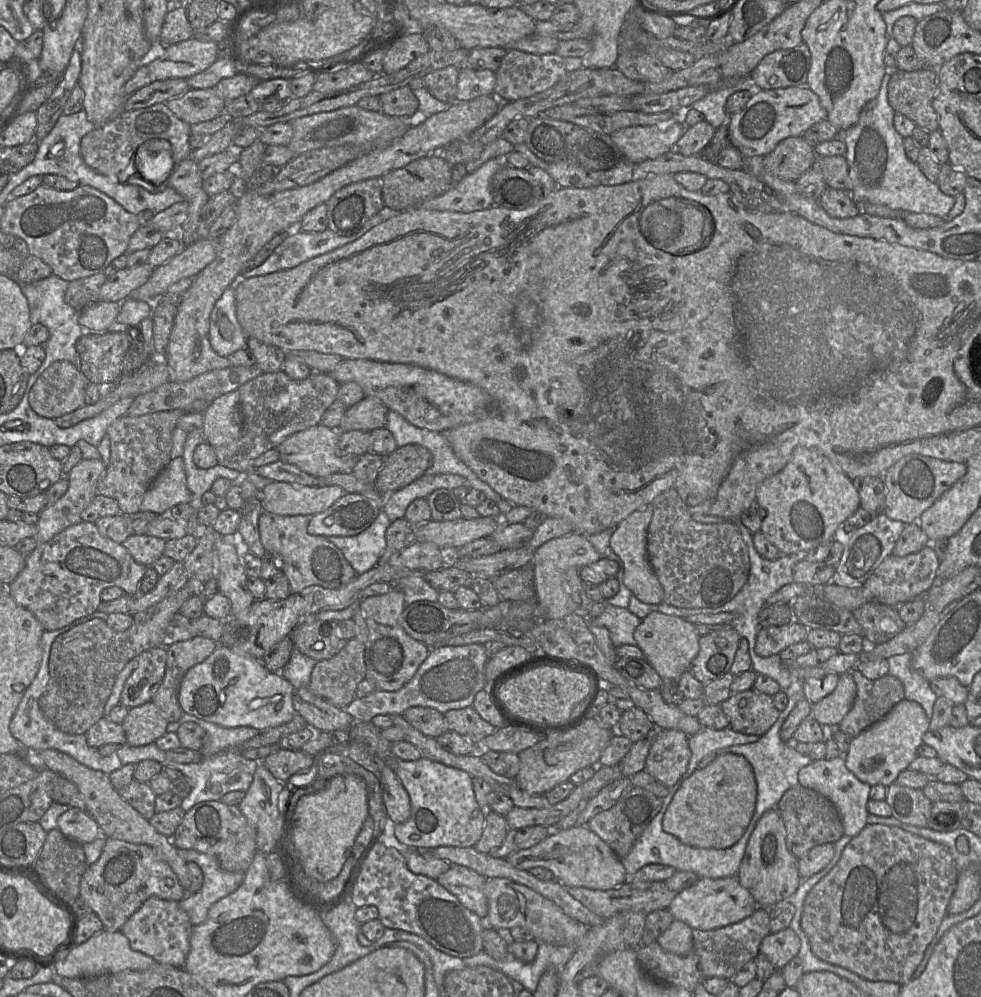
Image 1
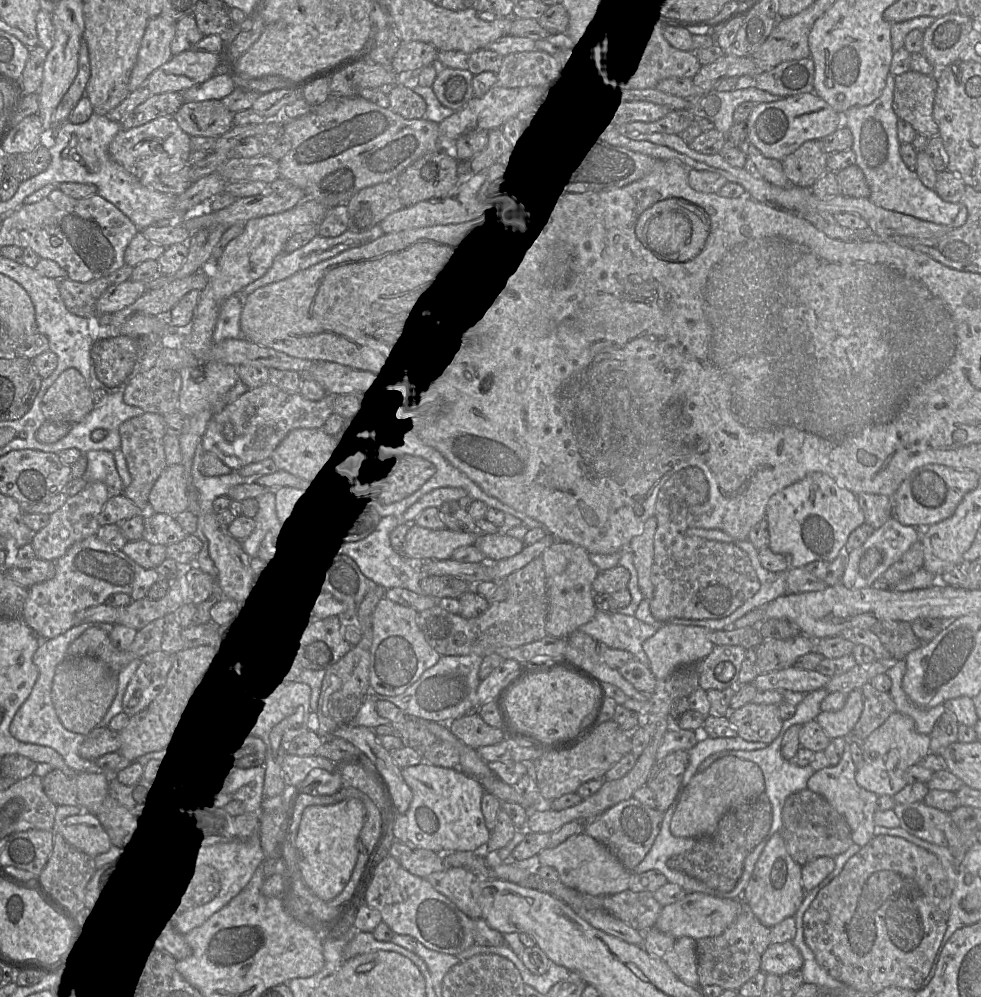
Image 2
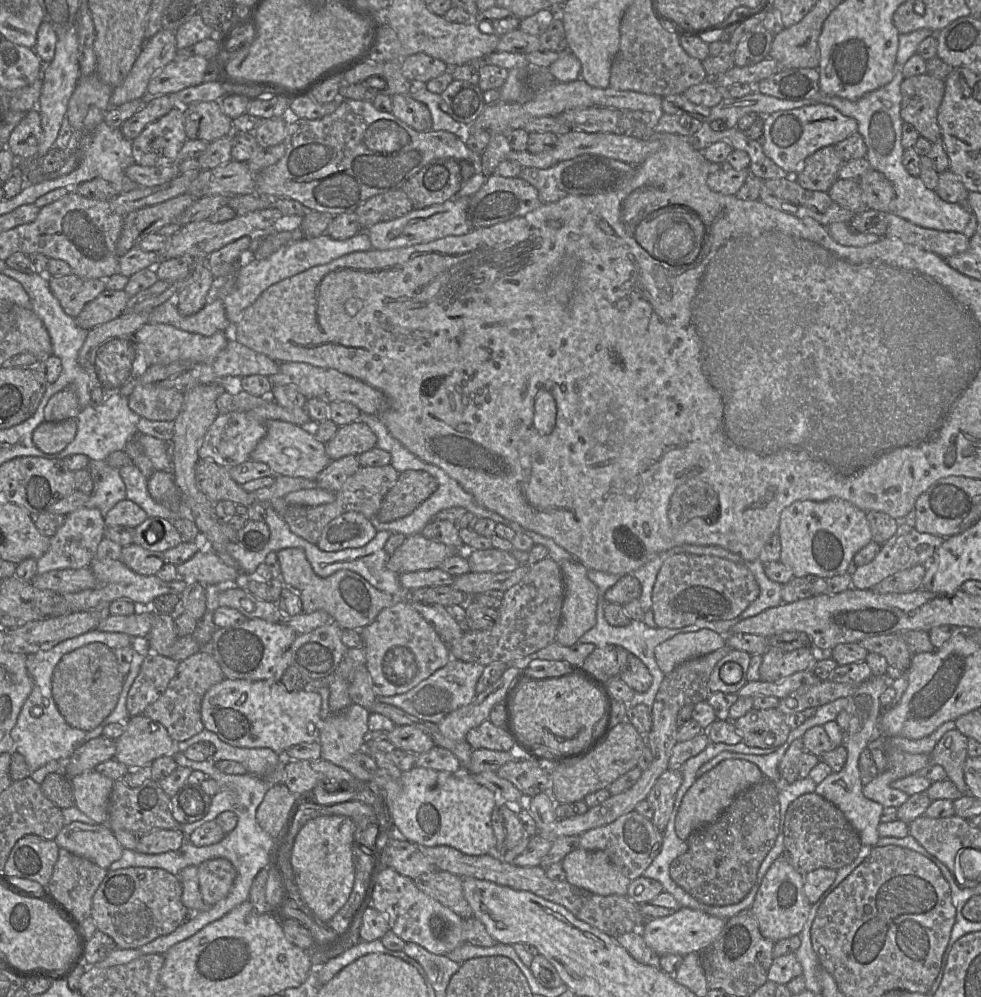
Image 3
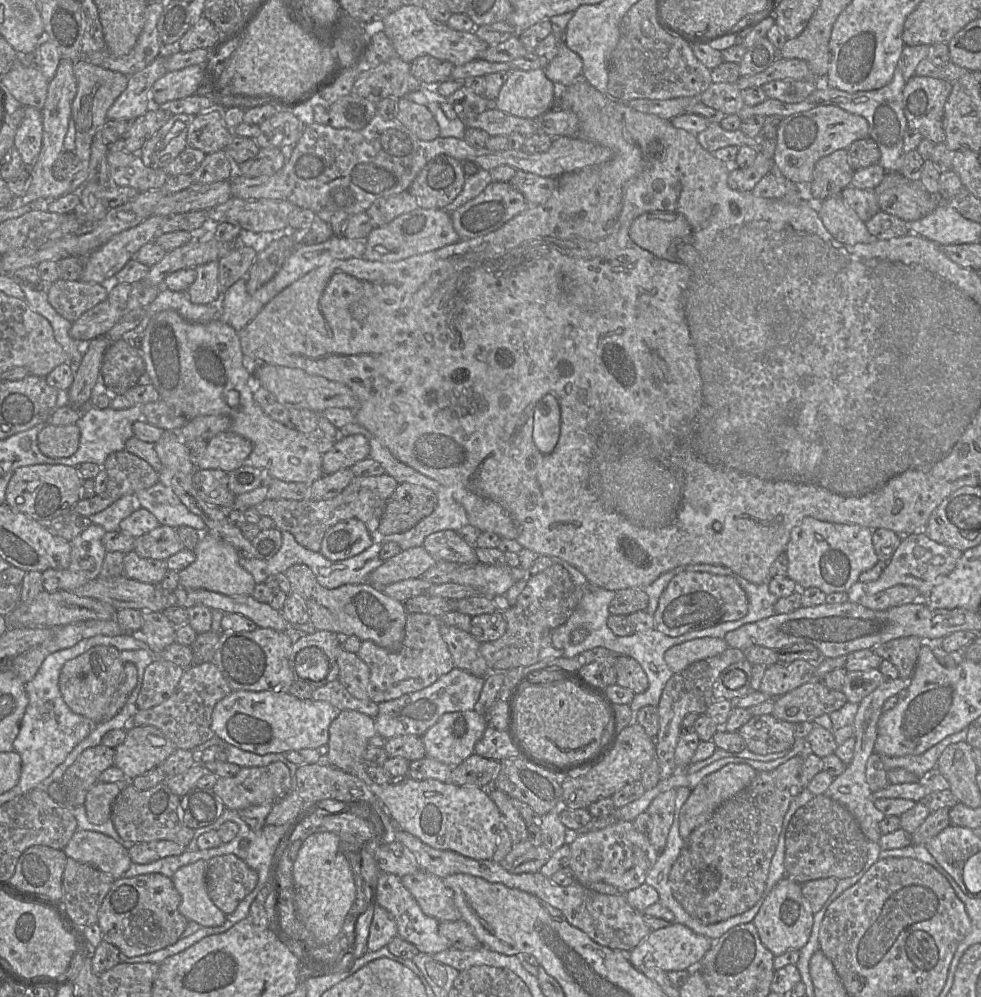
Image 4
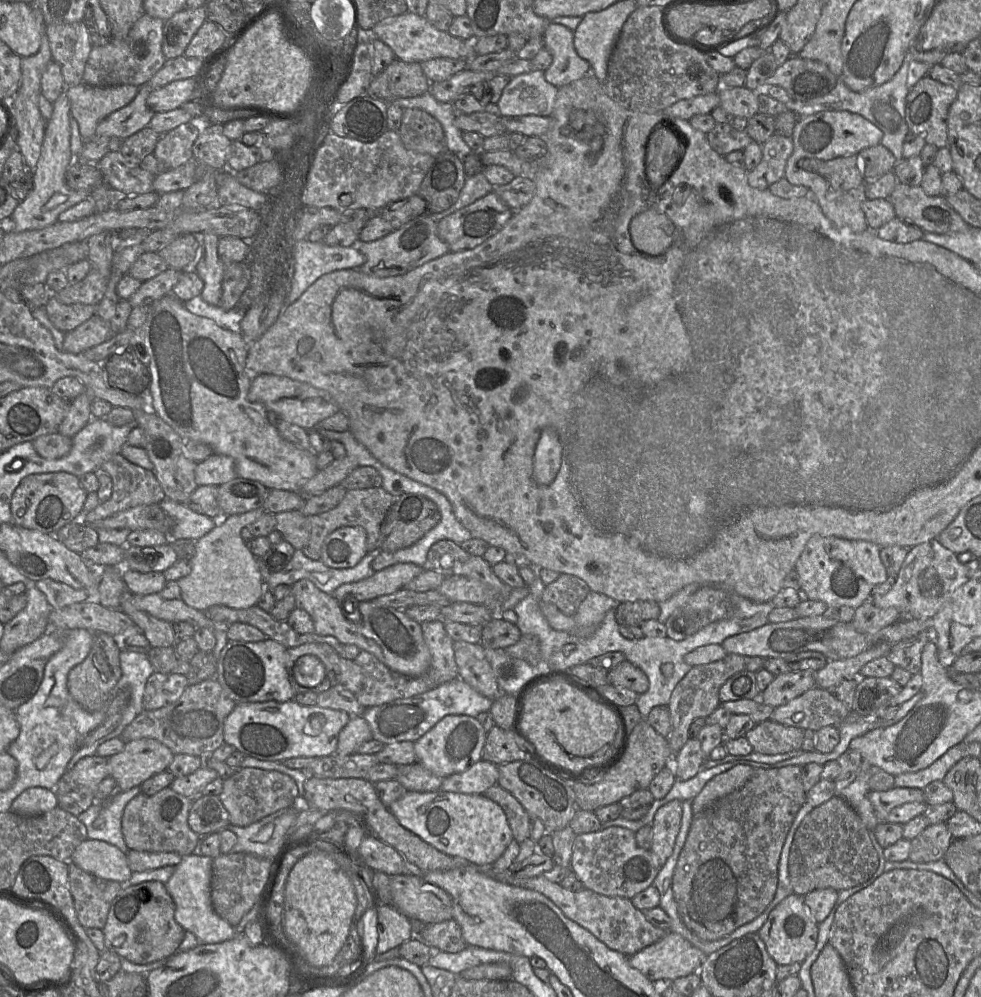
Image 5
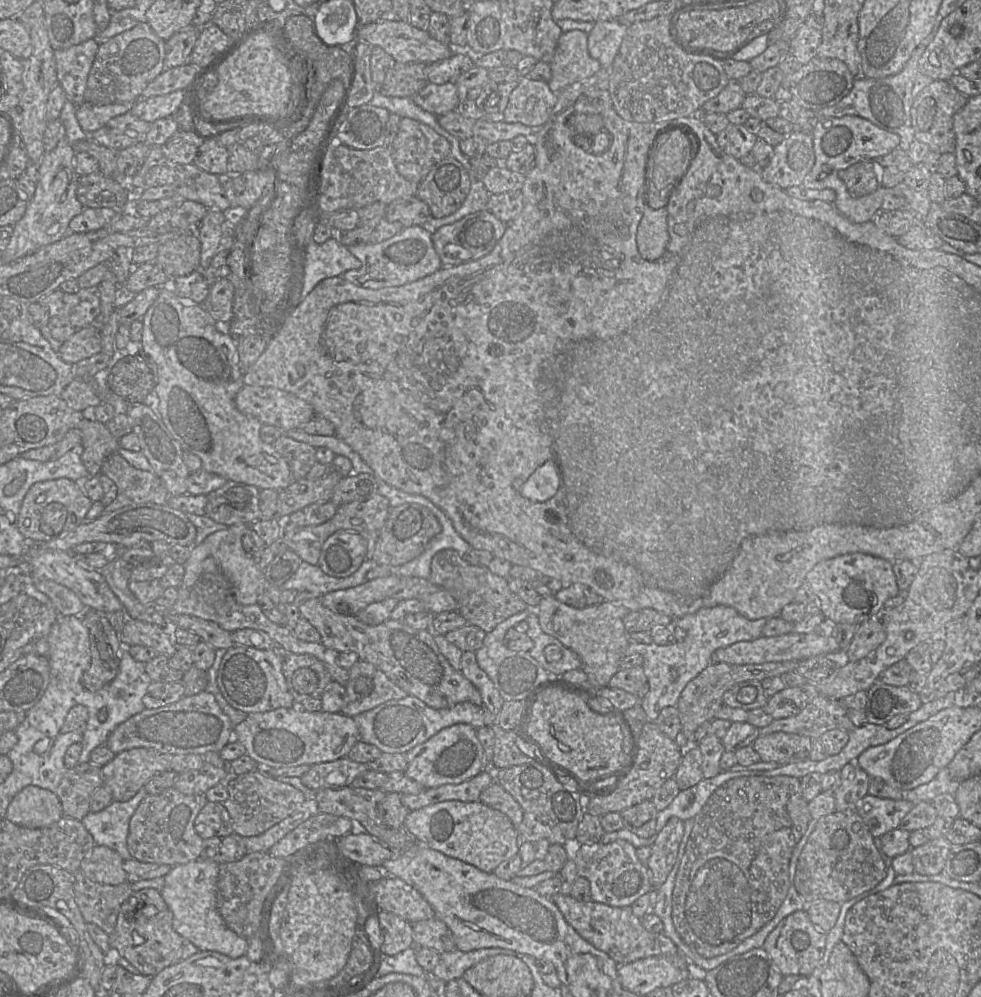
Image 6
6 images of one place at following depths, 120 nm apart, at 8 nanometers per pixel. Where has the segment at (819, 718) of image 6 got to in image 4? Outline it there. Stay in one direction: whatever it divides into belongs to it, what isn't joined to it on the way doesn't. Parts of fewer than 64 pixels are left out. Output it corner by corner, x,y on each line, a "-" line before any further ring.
814,679
775,698
772,715
792,724
813,722
821,715
839,710
847,701
841,690
830,689

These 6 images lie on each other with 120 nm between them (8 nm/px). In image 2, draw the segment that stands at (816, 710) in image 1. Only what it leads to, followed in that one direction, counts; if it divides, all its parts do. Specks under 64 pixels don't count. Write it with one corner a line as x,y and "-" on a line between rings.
860,689
846,695
846,701
839,711
821,711
815,721
830,739
848,737
863,710
863,696

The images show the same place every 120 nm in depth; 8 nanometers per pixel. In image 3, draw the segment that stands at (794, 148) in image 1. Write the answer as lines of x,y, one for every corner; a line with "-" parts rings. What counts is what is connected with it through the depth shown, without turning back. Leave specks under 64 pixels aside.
834,146
823,147
805,159
794,178
805,189
828,193
844,163

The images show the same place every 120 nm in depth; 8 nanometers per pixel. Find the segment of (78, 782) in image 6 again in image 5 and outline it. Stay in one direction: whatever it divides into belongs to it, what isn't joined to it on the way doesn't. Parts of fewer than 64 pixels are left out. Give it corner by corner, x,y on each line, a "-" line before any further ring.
93,755
80,759
63,774
52,789
58,806
76,817
79,816
95,802
97,788
108,776
108,758

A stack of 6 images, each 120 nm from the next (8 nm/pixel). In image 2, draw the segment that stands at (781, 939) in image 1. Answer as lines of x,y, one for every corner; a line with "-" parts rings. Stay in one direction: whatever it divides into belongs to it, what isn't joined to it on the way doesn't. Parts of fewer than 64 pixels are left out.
792,941
770,944
761,960
761,971
765,974
783,976
801,970
803,957

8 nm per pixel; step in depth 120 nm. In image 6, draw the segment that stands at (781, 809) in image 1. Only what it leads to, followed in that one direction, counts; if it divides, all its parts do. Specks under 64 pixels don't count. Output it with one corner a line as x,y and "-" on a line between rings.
835,811
816,822
799,856
794,886
800,897
811,903
818,899
842,904
874,889
887,875
874,837
857,811

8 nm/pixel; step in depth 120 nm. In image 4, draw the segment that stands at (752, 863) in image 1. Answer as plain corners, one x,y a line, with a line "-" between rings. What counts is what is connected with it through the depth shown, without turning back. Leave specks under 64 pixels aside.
788,877
780,880
762,903
753,923
762,944
774,955
802,949
809,941
813,916
802,894
802,886

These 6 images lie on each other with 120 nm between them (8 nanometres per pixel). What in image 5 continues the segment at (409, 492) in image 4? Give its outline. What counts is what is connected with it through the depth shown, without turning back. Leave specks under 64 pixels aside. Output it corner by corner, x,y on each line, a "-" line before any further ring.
402,494
395,498
380,529
379,551
396,552
411,547
441,519
437,505
421,495

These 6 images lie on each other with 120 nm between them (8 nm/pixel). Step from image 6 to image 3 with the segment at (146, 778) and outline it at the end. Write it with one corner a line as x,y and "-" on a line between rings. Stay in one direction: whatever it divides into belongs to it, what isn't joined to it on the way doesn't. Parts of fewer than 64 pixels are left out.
137,715
125,721
125,730
116,740
115,759
129,770
133,770
150,765
162,756
173,755
176,745
162,724
143,715

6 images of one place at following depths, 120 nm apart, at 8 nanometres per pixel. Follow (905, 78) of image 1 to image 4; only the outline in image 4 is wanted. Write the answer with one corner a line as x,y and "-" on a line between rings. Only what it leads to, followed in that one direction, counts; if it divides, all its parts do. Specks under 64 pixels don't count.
913,76
903,89
903,112
908,128
918,131
923,138
934,144
945,143
943,116
945,103
951,93
952,83
941,78

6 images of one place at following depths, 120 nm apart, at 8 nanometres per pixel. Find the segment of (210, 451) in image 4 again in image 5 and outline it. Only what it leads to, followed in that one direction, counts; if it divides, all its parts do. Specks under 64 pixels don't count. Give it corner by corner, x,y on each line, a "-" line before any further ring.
212,453
207,459
195,464
195,482
197,486
219,486
236,475
233,458

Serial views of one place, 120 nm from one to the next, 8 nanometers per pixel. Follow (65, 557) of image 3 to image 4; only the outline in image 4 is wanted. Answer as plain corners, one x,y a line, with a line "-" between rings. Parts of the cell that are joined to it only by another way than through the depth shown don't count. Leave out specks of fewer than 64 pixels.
94,523
90,524
77,537
69,542
71,563
66,569
47,569
42,574
45,591
72,592
74,589
96,579
101,571
106,550
102,543
105,530

